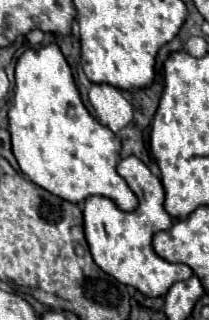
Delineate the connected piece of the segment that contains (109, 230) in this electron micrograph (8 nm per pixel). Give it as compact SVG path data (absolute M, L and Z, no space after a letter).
M136 156L120 160L118 174L134 190L140 204L134 212L124 212L110 198L96 196L84 202L84 232L92 258L104 272L114 276L122 284L134 286L146 296L164 296L172 284L188 280L188 276L192 276L192 268L188 272L186 264L170 264L164 258L156 256L156 252L152 250L152 236L158 230L168 230L172 226L170 214L164 210L164 186L160 178L154 176L148 166Z

